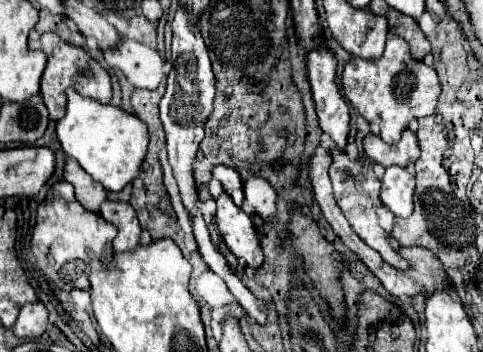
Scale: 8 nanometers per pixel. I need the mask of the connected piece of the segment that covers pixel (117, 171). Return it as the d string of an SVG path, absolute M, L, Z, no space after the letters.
M72 87L66 89L68 95L68 103L66 103L66 115L56 123L56 135L58 141L64 149L64 153L72 159L76 159L80 163L80 167L98 183L104 185L106 191L120 191L124 189L124 185L128 185L136 175L138 175L138 167L144 161L146 155L146 147L148 147L148 131L146 125L132 113L122 111L118 107L112 105L100 105L94 99L82 97L78 95Z

